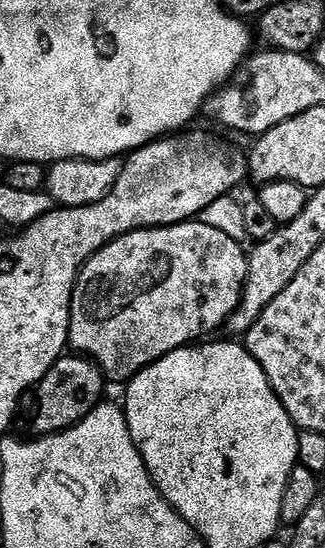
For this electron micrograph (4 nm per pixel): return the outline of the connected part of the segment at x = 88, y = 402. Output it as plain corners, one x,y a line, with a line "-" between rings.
82,355
60,357
59,362
39,380
30,396
22,402
21,421
27,424
27,429
31,432
28,434
47,437
81,423
104,400
103,385
105,386
103,372
91,358

